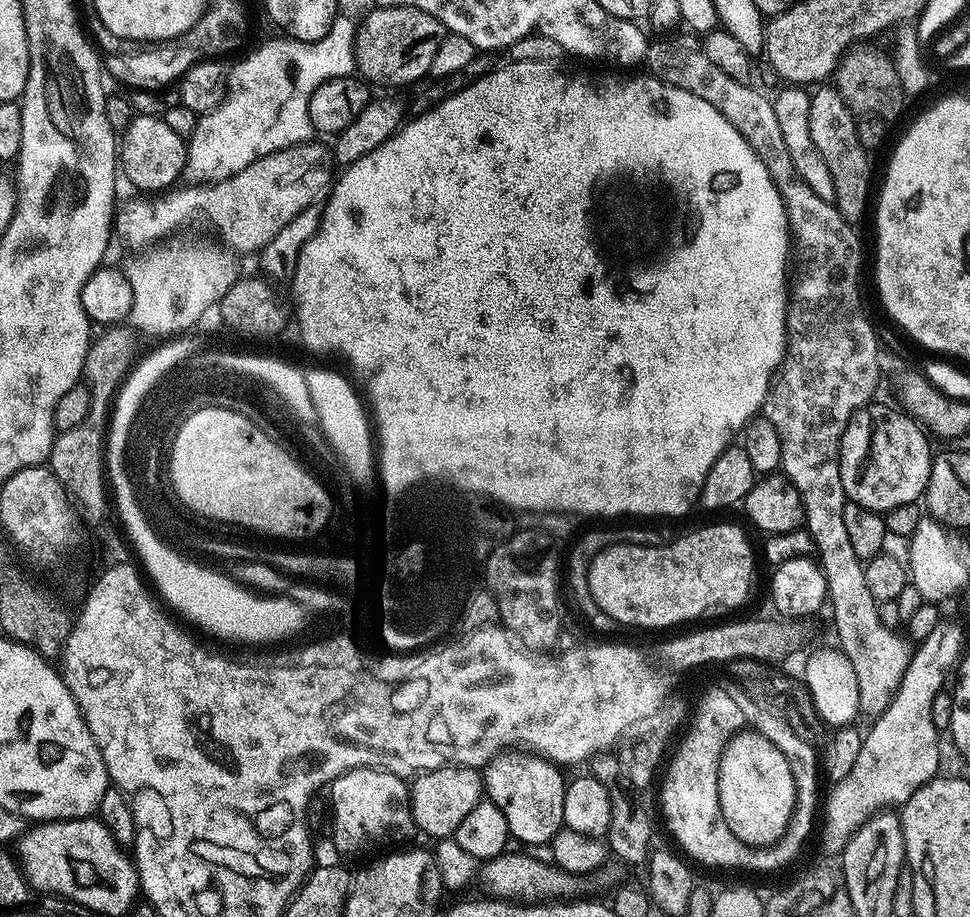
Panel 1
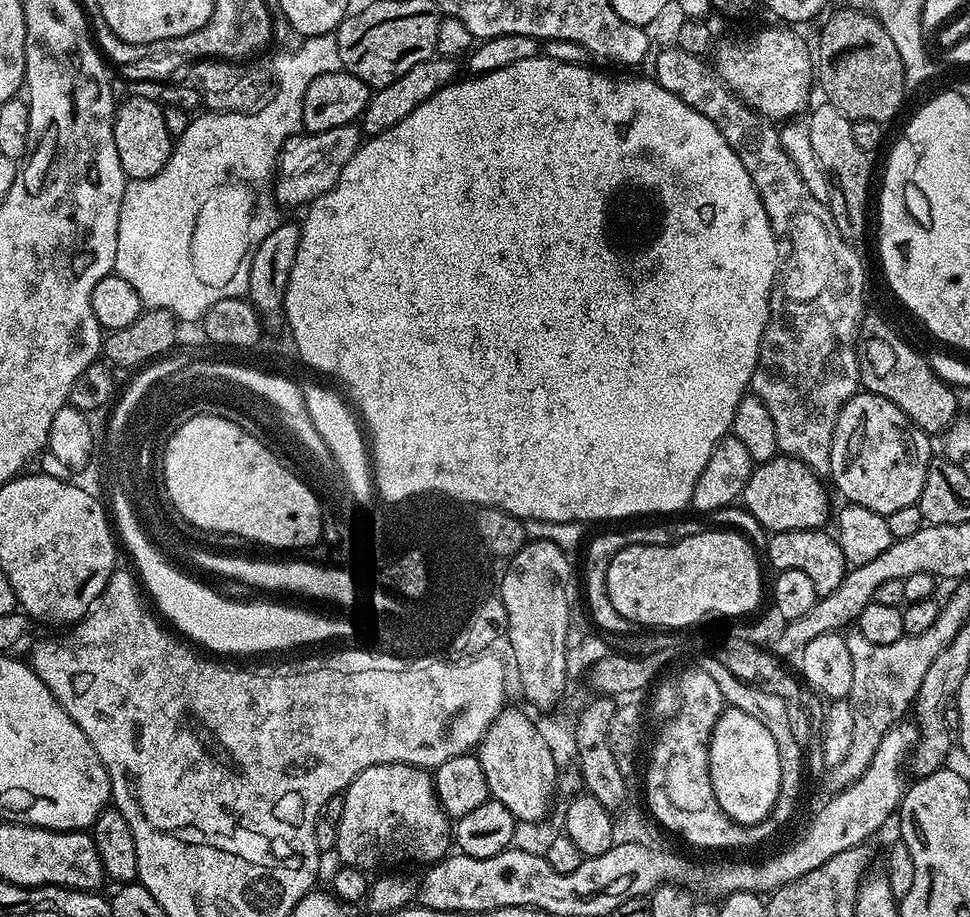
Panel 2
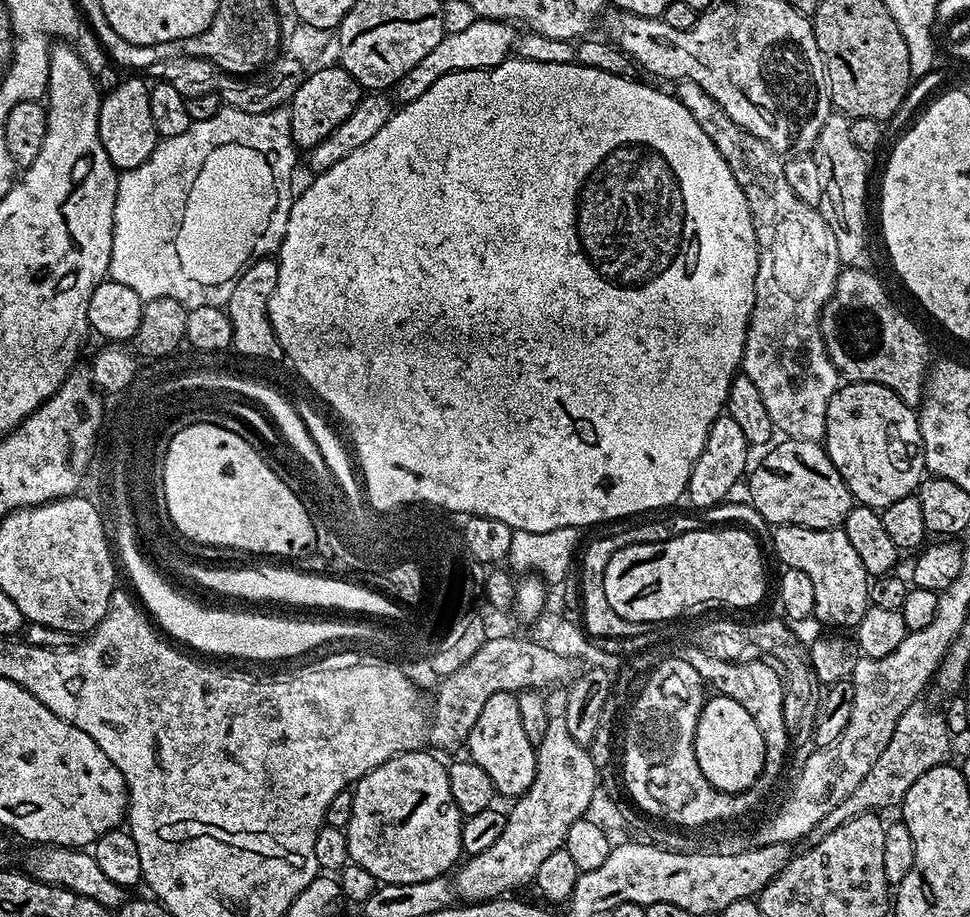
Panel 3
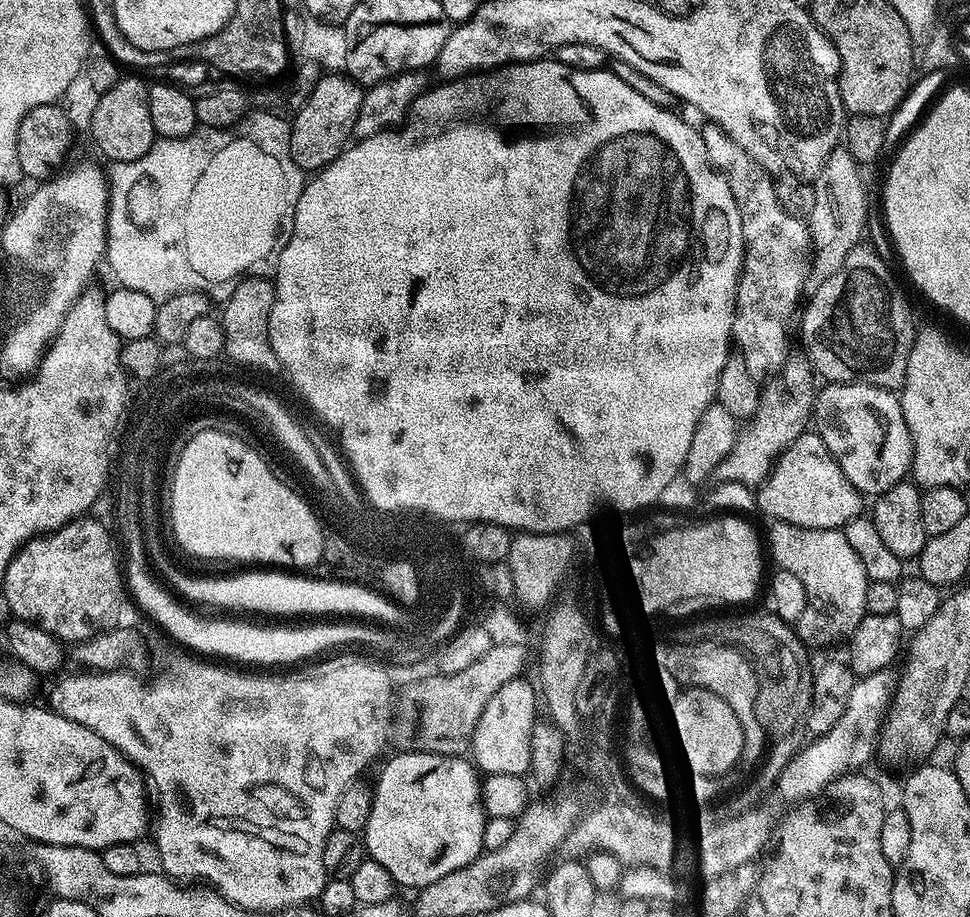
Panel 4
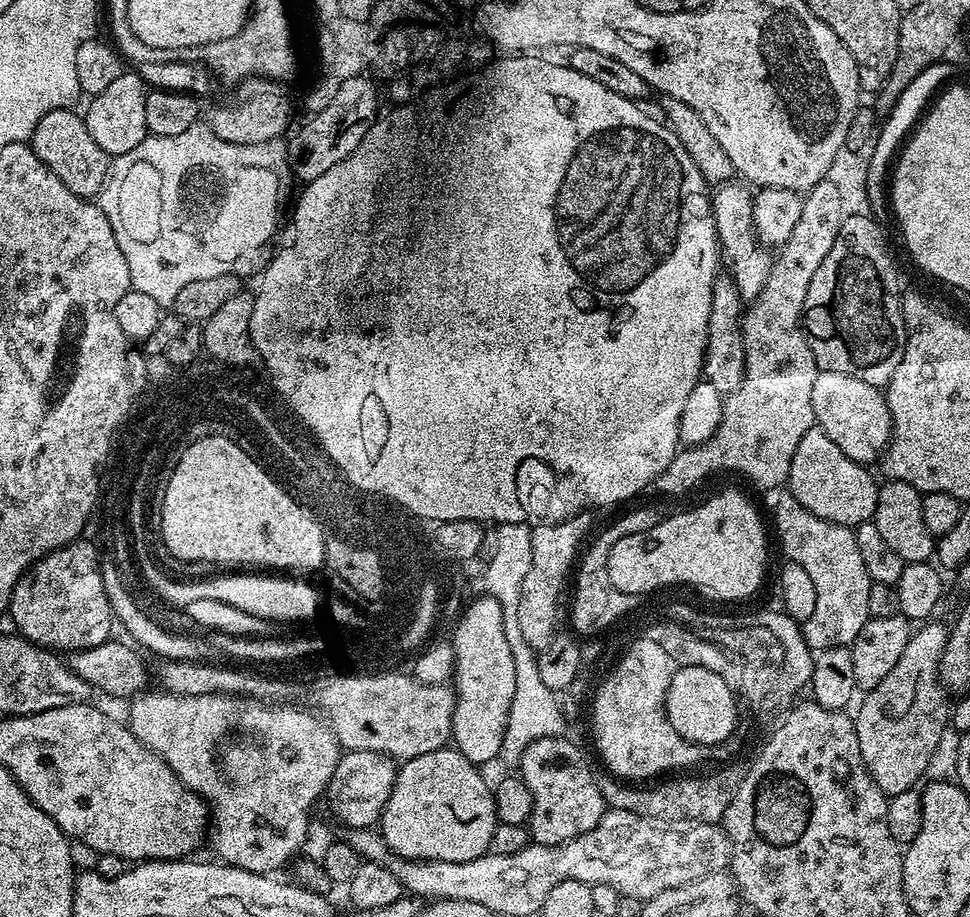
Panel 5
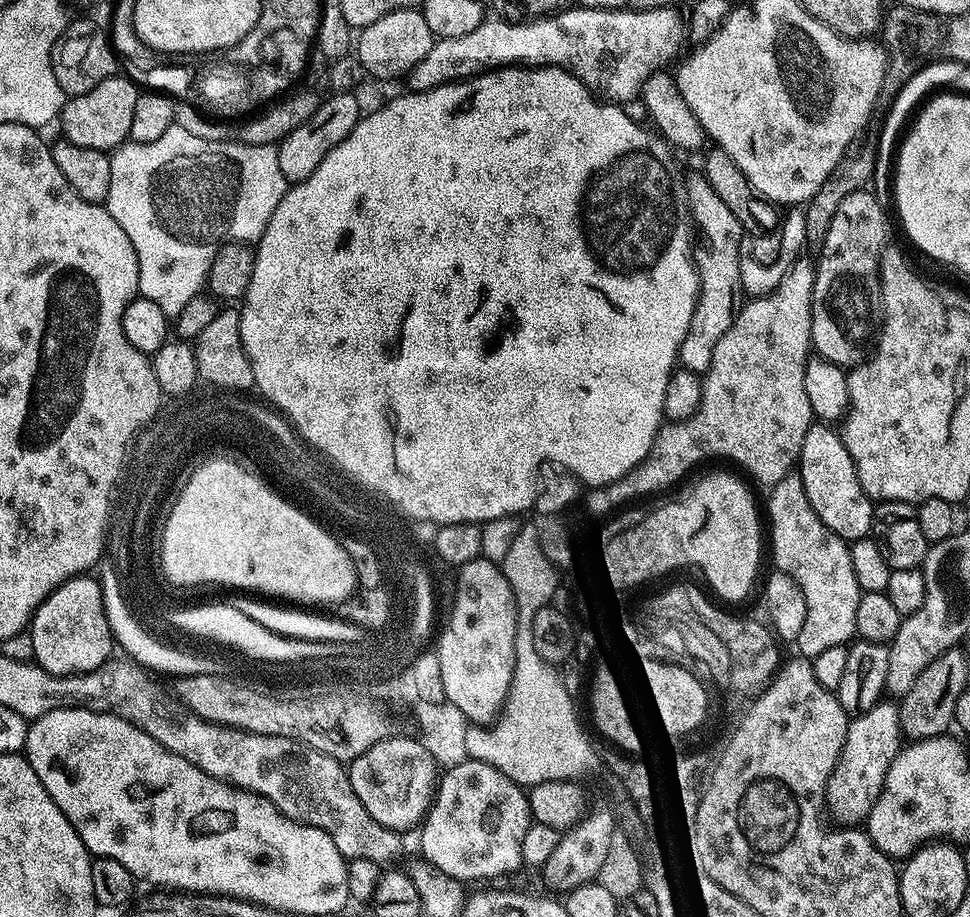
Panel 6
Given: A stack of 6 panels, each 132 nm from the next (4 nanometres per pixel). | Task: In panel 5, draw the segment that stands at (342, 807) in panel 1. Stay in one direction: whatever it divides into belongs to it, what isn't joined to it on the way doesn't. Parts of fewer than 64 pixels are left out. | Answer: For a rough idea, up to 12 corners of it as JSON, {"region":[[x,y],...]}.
{"region":[[455,747],[399,765],[378,821],[406,860],[492,847],[493,789]]}

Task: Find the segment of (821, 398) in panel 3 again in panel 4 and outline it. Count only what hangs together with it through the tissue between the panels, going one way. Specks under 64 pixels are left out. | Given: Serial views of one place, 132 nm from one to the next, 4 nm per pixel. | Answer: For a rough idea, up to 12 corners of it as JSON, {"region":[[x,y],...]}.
{"region":[[708,122],[699,134],[742,220],[731,343],[764,378],[789,351],[808,225]]}

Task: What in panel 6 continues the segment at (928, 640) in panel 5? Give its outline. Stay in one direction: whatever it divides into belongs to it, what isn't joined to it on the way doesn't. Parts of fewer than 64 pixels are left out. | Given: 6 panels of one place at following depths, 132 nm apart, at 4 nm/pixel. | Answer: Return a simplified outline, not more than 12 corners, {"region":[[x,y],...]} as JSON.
{"region":[[875,704],[849,723],[831,803],[863,821],[901,752],[900,710]]}

